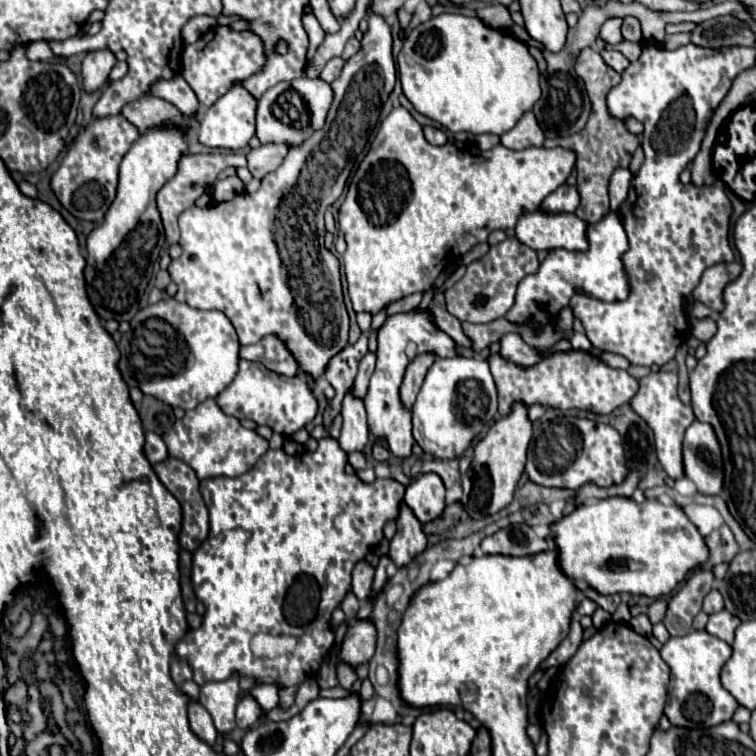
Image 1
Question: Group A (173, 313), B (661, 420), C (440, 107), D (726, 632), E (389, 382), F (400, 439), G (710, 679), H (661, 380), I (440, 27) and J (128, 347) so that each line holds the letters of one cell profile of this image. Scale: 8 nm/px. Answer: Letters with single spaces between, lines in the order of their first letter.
A J
B H
C I
D
E F
G

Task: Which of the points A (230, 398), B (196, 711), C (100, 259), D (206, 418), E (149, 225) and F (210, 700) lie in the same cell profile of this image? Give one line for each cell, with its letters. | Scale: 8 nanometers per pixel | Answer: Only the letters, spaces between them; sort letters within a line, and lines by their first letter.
A
B
C E
D
F

